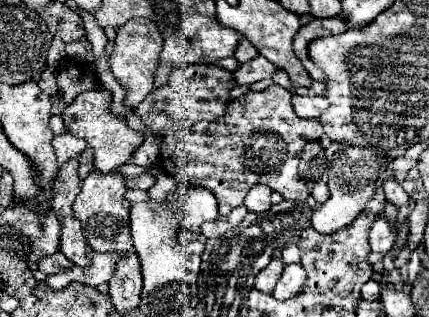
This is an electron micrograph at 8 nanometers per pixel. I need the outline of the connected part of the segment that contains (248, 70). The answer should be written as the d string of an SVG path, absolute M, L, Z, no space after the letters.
M258 56L246 64L240 64L240 68L234 72L234 78L238 84L254 84L258 80L264 78L272 78L276 74L276 66L272 66L272 62L268 62L264 56Z

